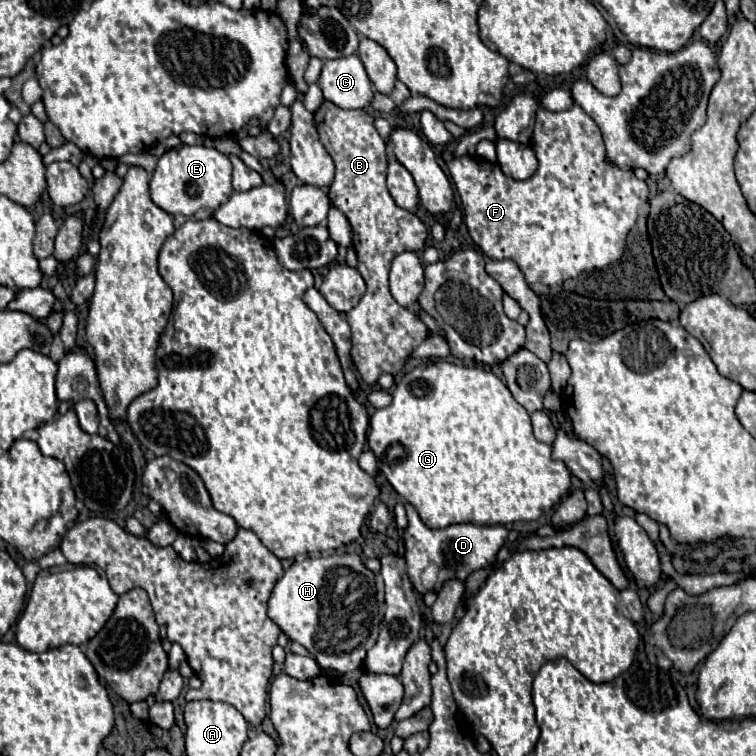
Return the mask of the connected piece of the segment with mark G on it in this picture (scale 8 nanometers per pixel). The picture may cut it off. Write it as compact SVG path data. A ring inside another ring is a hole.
M436 361L400 375L392 389L392 405L378 409L370 417L368 445L392 489L404 497L432 529L454 523L506 525L514 521L534 521L548 513L570 489L568 469L562 461L552 459L550 445L540 443L532 435L526 409L494 373L482 367Z

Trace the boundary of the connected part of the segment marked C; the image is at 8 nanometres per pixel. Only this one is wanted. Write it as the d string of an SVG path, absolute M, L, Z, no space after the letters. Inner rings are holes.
M358 55L324 61L318 87L340 109L364 109L372 101L372 83Z

